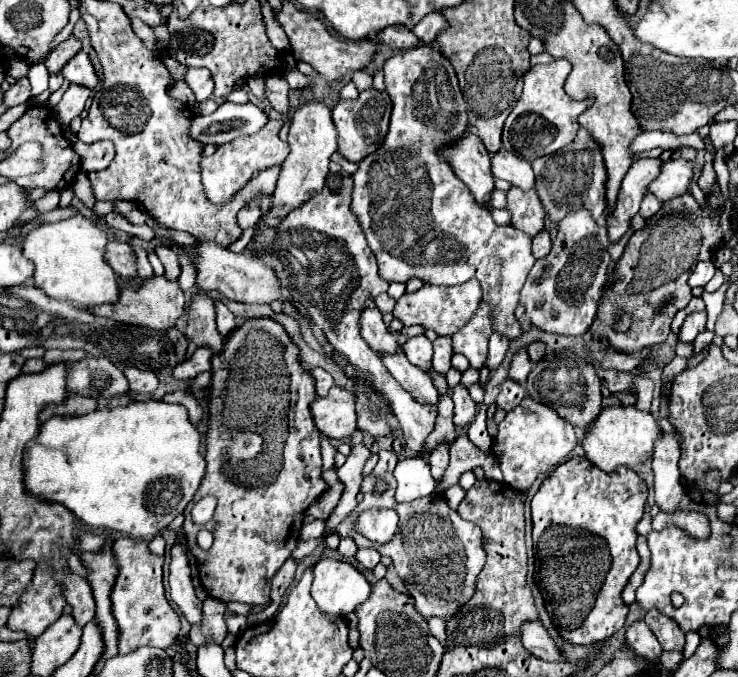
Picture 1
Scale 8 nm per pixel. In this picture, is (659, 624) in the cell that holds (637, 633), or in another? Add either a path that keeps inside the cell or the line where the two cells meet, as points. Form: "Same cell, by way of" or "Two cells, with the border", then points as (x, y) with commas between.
Two cells, with the border (644, 621), (650, 627), (652, 634), (656, 636), (656, 640), (658, 640), (658, 642), (660, 643), (660, 646), (662, 647), (663, 651)

